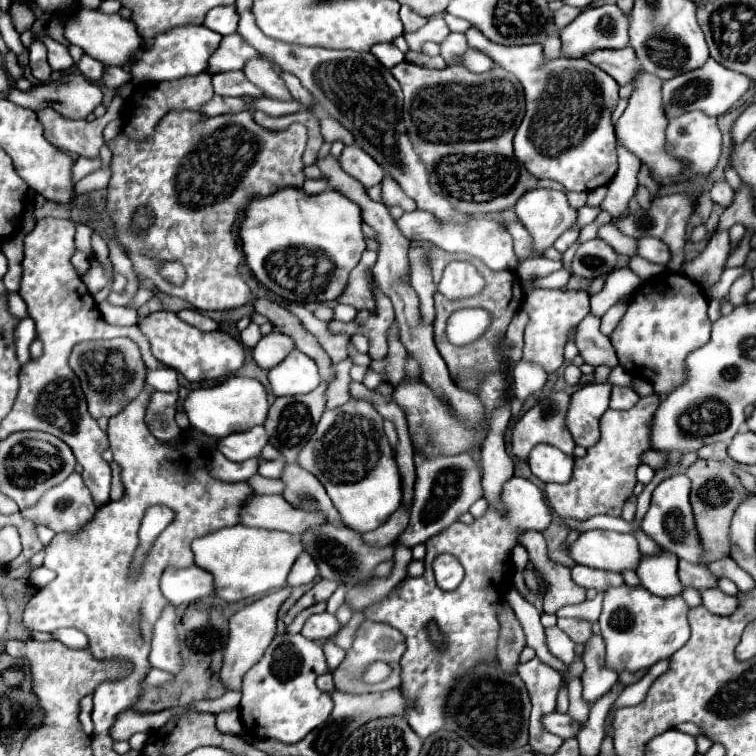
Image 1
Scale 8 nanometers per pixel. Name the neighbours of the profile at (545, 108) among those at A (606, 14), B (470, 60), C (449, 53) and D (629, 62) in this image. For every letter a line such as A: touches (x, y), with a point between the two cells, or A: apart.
A: touches (572, 58)
B: touches (485, 54)
C: touches (466, 41)
D: touches (602, 70)

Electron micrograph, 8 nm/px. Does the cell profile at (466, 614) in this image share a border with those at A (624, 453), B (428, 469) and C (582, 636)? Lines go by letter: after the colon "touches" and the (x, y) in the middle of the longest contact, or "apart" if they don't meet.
A: touches (547, 501)
B: touches (441, 530)
C: apart

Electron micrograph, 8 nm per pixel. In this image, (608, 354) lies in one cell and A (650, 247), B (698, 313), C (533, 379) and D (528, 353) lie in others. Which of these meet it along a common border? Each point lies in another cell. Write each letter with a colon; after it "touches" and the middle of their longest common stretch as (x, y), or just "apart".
A: apart
B: touches (614, 350)
C: apart
D: touches (579, 323)

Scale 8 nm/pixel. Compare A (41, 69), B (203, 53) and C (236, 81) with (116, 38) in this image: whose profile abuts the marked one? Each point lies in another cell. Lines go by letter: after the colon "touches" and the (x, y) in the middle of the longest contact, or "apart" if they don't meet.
A: apart
B: touches (133, 56)
C: apart

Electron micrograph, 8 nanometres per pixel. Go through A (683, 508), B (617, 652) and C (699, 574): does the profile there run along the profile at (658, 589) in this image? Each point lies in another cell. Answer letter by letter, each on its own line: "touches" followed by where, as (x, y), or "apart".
A: touches (670, 552)
B: touches (656, 594)
C: touches (678, 576)

